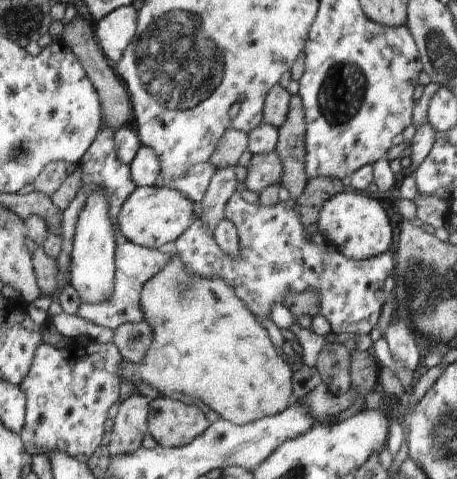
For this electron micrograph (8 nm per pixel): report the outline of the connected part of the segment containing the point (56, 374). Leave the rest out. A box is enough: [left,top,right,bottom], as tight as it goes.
[18,343,122,463]

